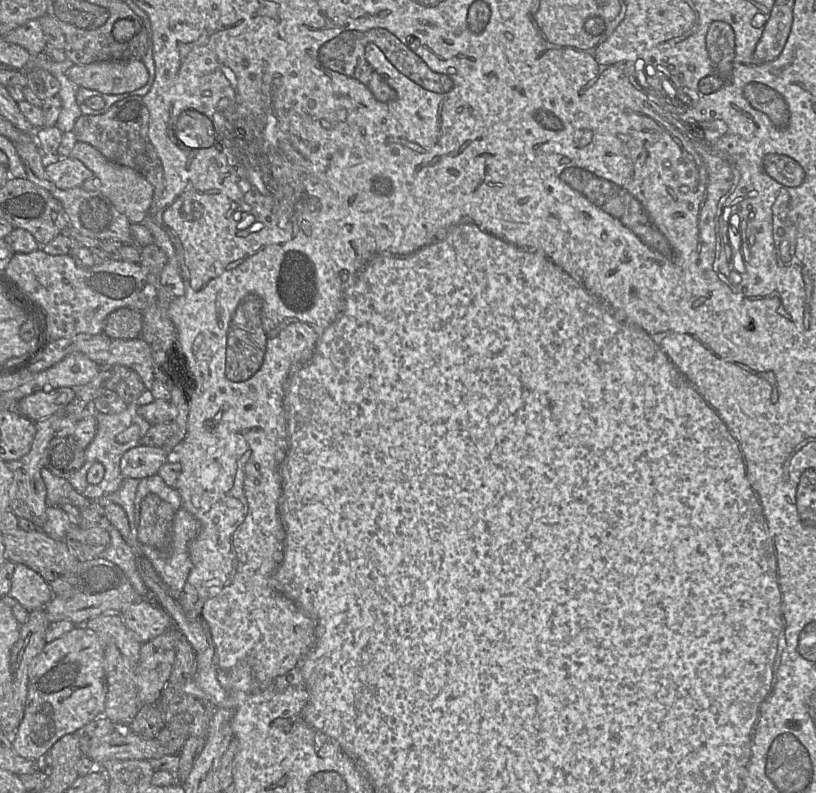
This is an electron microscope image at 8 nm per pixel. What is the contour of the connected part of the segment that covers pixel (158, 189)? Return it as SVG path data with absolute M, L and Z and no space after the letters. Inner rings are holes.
M126 97L101 115L81 115L75 122L73 132L78 141L92 145L110 161L130 167L143 175L153 186L153 203L160 200L164 190L164 170L149 139L149 110L143 97Z

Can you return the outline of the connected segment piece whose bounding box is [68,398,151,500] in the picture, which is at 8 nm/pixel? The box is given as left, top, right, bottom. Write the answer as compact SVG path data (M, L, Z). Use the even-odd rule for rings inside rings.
M140 398L137 401L129 404L125 410L117 414L96 413L97 420L96 434L85 449L85 463L76 471L68 481L78 493L87 497L89 500L97 500L100 497L109 493L117 491L123 480L124 476L120 470L120 460L122 455L129 449L140 445L140 440L150 428L150 424L138 414L138 407ZM94 462L103 464L105 473L103 479L96 485L88 484L86 477L87 472Z

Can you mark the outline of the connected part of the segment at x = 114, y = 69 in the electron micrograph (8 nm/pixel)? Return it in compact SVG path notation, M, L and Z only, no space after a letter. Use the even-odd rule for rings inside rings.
M111 60L74 64L68 69L68 77L79 87L117 95L145 86L149 73L141 60Z

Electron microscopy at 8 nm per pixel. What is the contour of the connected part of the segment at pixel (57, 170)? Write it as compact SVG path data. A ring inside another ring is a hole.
M56 157L46 162L49 179L62 190L80 187L93 172L73 157Z

